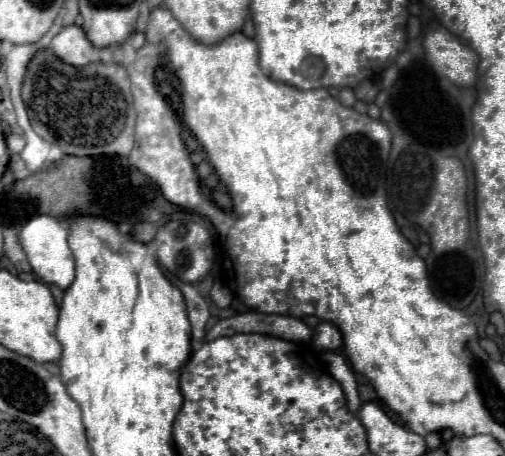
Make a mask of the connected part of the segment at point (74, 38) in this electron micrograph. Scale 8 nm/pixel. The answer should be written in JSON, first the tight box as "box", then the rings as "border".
{"box":[50,25,94,67],"border":[[[70,25],[70,27],[64,27],[52,39],[50,49],[60,61],[64,61],[68,65],[74,65],[74,67],[84,67],[92,61],[92,49],[94,47],[88,41],[88,37],[84,35],[82,27]]]}

